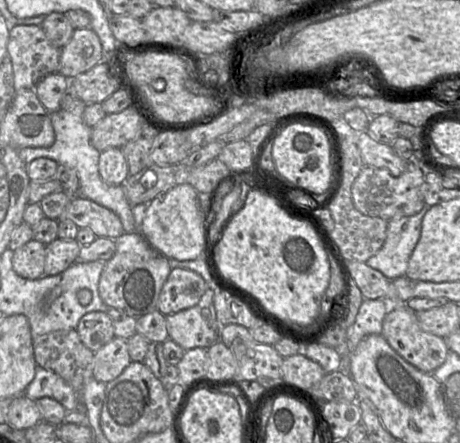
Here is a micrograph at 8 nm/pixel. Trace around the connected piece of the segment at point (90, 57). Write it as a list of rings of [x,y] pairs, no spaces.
[[[92,28],[75,29],[69,42],[61,48],[59,71],[69,80],[77,75],[90,70],[104,59],[103,45]]]

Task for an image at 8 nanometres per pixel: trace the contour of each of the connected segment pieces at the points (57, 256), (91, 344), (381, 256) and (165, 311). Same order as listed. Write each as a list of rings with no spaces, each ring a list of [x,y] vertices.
[[[56,238],[46,245],[44,275],[52,276],[65,271],[78,259],[81,245],[74,240]]]
[[[94,311],[87,313],[76,327],[81,342],[96,353],[114,338],[114,328],[107,313]]]
[[[432,206],[412,216],[388,220],[386,239],[381,249],[366,261],[367,266],[381,272],[388,280],[405,276],[410,256],[421,233],[421,223]]]
[[[183,268],[170,271],[158,298],[157,310],[164,316],[195,306],[208,289],[196,272]]]

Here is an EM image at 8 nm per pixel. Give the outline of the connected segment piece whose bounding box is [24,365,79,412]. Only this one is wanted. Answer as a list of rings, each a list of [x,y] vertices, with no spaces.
[[[38,365],[35,376],[27,386],[25,396],[31,400],[49,397],[58,401],[67,412],[79,409],[79,395],[61,376]]]

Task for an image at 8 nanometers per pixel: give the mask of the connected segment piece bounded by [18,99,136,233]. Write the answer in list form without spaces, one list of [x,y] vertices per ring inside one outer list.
[[[75,99],[71,107],[50,113],[51,123],[55,132],[53,145],[50,147],[20,148],[18,149],[19,156],[26,164],[29,164],[36,158],[46,157],[53,159],[58,165],[72,168],[79,178],[78,195],[90,199],[114,212],[120,218],[126,233],[136,232],[133,207],[126,198],[123,185],[108,184],[99,174],[98,163],[101,152],[91,143],[92,127],[89,127],[83,119],[85,107],[85,102],[81,99]]]

